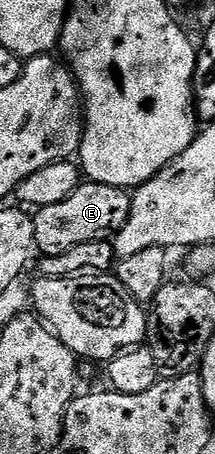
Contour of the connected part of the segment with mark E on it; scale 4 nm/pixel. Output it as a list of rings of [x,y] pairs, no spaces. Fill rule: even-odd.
[[[81,182],[80,187],[66,197],[66,201],[46,205],[35,212],[35,250],[40,251],[41,256],[57,255],[66,253],[66,249],[74,249],[74,245],[86,245],[86,241],[111,240],[122,229],[122,225],[126,225],[131,204],[132,196],[123,187]]]

